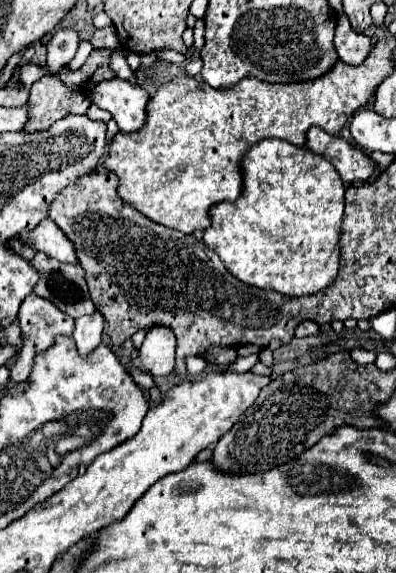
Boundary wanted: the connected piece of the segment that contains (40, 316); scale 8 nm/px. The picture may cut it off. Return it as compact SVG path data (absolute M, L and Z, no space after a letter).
M30 294L24 298L18 314L18 322L22 332L28 338L34 338L36 350L42 352L52 346L56 334L72 334L74 318L68 318L62 310L58 310L52 302Z

